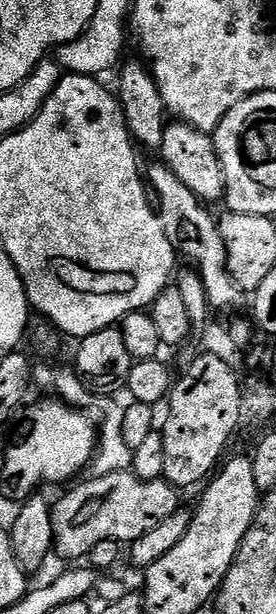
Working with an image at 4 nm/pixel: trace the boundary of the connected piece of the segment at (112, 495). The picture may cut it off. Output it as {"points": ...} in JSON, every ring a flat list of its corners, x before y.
{"points":[[130,470,113,472,107,476,94,476,83,484,78,484,67,496,62,496,52,508,52,522,54,523,54,547,57,555,67,556,70,562,78,562,81,558,89,557,92,546,105,540,119,542,133,542,144,538,148,530,156,530,164,518,172,518,172,514,179,511,179,489,173,488,165,478,154,481,142,481]]}

